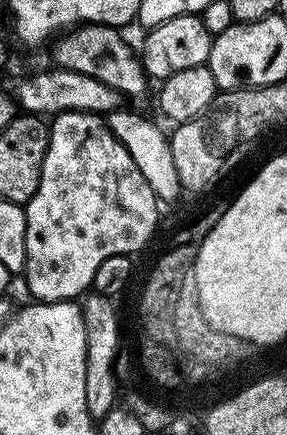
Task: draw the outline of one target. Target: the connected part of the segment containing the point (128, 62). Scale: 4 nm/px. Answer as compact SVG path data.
M78 25L70 29L60 39L62 42L54 48L53 58L57 61L54 63L62 70L74 70L76 73L83 73L84 76L93 77L124 96L141 98L145 94L145 82L147 83L145 67L139 61L138 51L134 47L132 50L125 43L121 33L122 31L116 26Z

